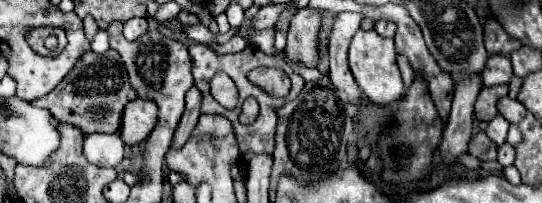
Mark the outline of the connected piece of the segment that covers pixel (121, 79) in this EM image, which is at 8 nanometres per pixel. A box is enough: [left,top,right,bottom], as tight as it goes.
[32,50,136,134]

